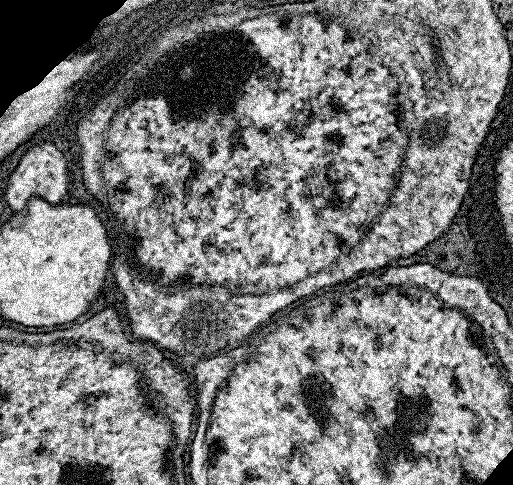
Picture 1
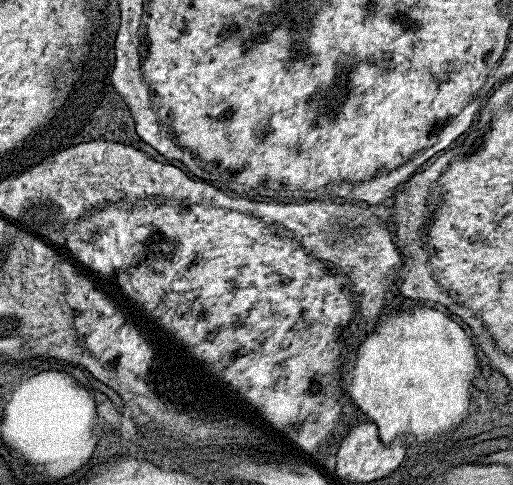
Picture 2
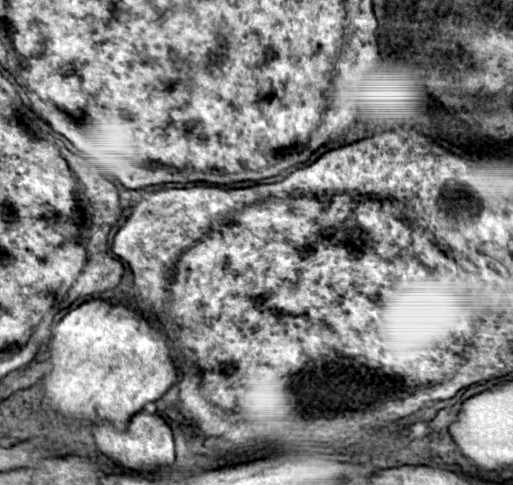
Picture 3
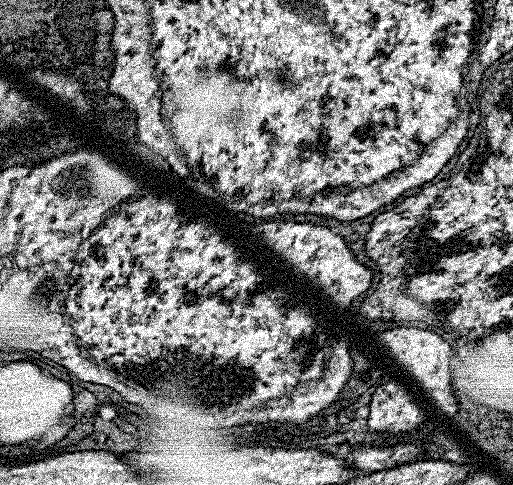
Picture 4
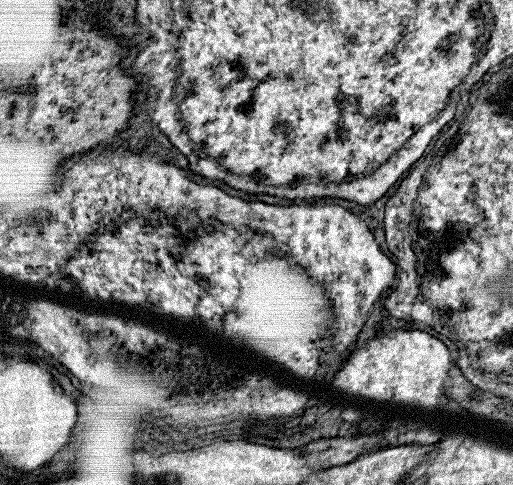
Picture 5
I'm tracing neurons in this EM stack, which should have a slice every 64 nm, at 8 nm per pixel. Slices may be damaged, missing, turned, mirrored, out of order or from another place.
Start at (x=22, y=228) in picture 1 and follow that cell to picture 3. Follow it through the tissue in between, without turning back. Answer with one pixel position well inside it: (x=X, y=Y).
(x=105, y=361)

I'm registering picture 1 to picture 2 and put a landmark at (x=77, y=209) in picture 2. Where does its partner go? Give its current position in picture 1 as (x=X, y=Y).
(x=410, y=159)

